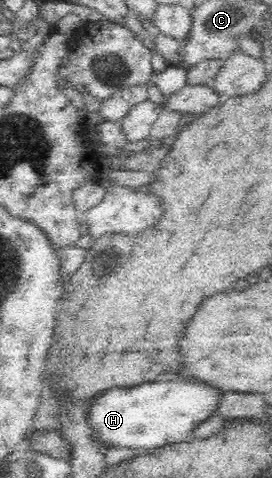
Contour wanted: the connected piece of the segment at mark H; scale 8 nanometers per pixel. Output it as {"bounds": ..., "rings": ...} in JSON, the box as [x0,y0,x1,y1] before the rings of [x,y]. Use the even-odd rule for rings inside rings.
{"bounds":[85,377,224,455],"rings":[[[176,377],[174,381],[144,383],[134,389],[112,389],[100,397],[92,411],[88,409],[85,413],[93,427],[92,438],[110,442],[112,447],[137,450],[142,455],[156,453],[160,448],[174,443],[182,443],[190,433],[194,433],[196,427],[218,413],[223,399],[224,391],[214,385],[198,379]]]}

